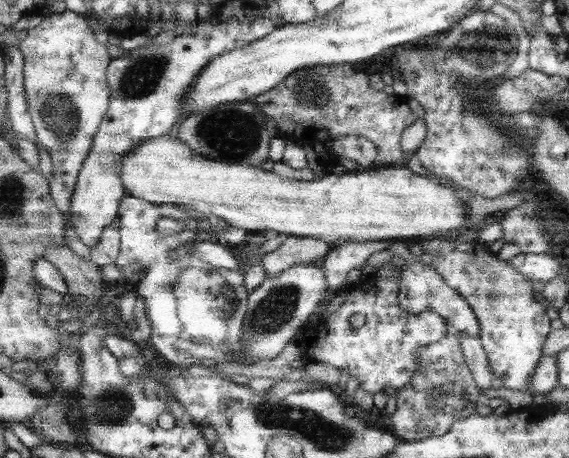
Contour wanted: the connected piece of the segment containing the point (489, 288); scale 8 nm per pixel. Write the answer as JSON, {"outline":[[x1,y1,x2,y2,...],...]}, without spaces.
{"outline":[[445,233,444,235,433,235,433,240,423,241,423,250,431,255,439,255,432,267,442,275,444,282,449,284,467,303,473,308,478,317,480,325,480,343,484,347,486,357,489,360,494,379,501,379,502,387,513,389,523,393,529,392,527,386,531,381,539,360,544,355,543,346,549,333,551,333,552,320,549,318,543,304,533,298,531,279,521,275,512,263,497,258,497,246,486,248,481,240,460,243,457,242,458,233]]}

